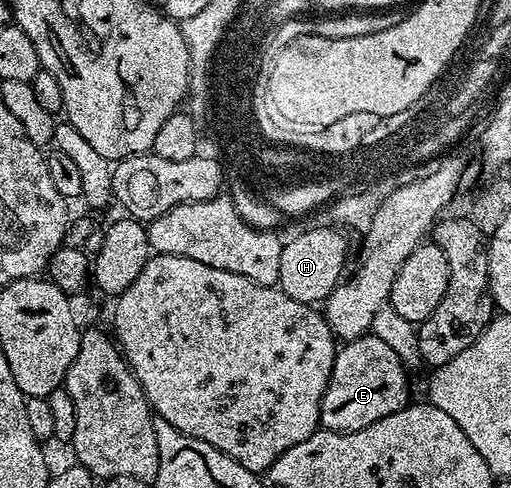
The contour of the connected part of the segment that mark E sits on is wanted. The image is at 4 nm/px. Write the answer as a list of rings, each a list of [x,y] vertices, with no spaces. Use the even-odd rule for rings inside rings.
[[[372,334],[345,341],[334,353],[332,374],[322,395],[320,424],[331,432],[355,432],[380,422],[388,414],[406,407],[410,396],[407,365],[388,346]],[[410,396],[410,397],[409,397]]]

